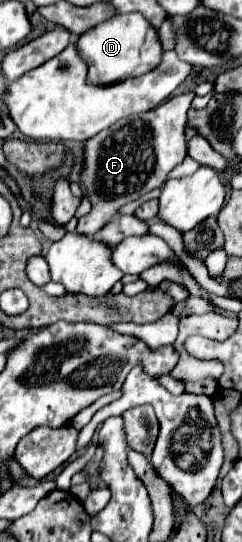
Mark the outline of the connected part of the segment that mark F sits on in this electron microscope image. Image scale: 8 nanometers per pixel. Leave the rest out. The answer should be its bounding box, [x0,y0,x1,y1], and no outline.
[76,93,194,237]

